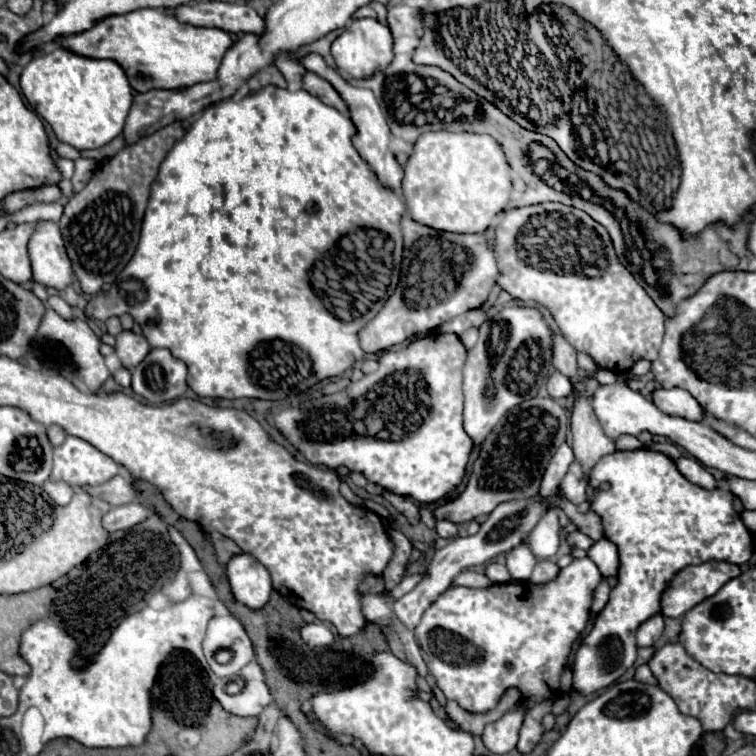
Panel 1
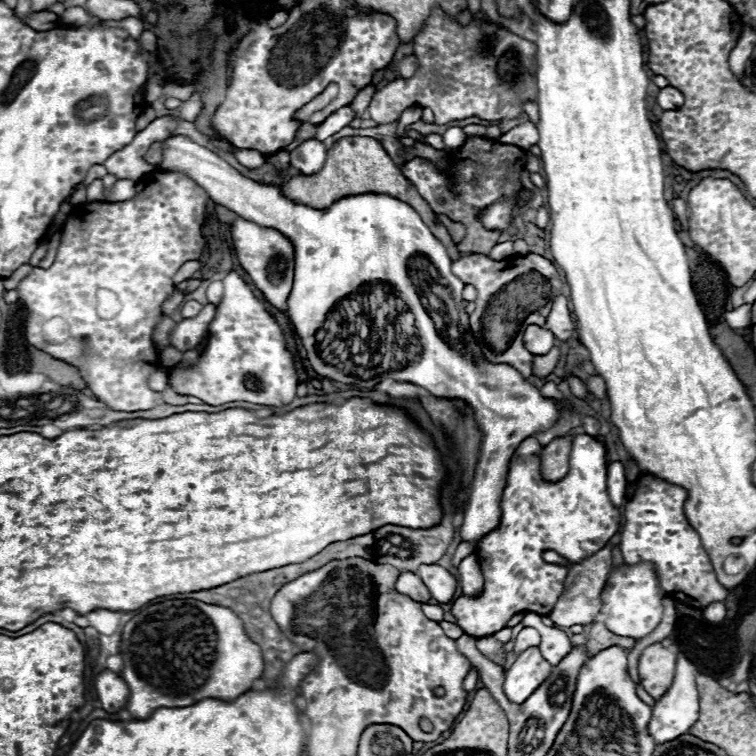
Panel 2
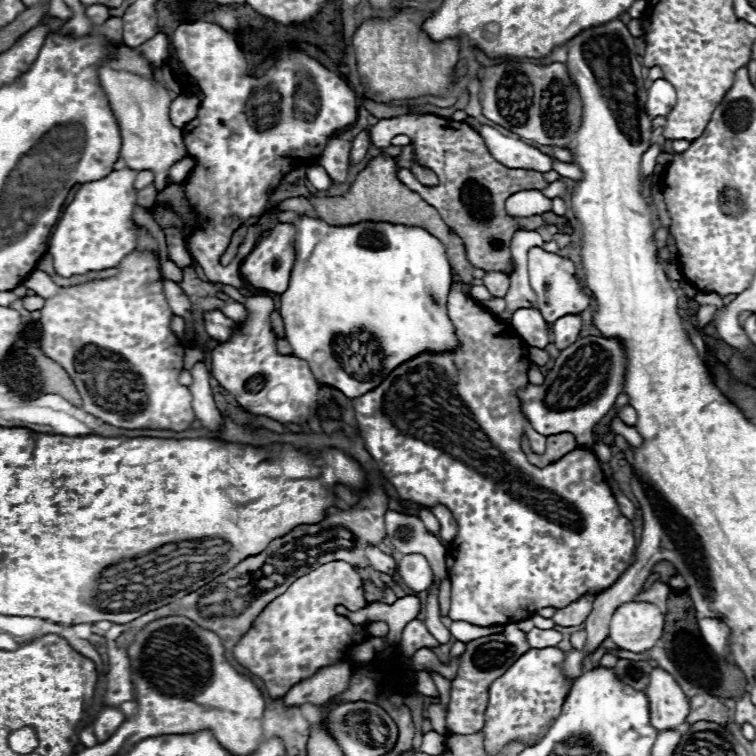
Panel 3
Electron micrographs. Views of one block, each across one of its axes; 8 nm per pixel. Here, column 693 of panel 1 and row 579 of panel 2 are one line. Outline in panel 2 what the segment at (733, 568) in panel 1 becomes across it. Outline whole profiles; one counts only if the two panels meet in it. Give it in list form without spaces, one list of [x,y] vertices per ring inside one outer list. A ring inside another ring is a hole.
[[[610,544],[604,546],[600,552],[592,554],[590,558],[584,558],[580,564],[574,564],[564,580],[564,592],[560,594],[552,612],[548,614],[552,618],[552,622],[558,626],[574,626],[574,624],[594,622],[594,618],[598,616],[598,612],[602,608],[600,594],[606,586],[606,580],[608,580],[612,568],[614,568],[614,564],[612,564],[612,546]]]

